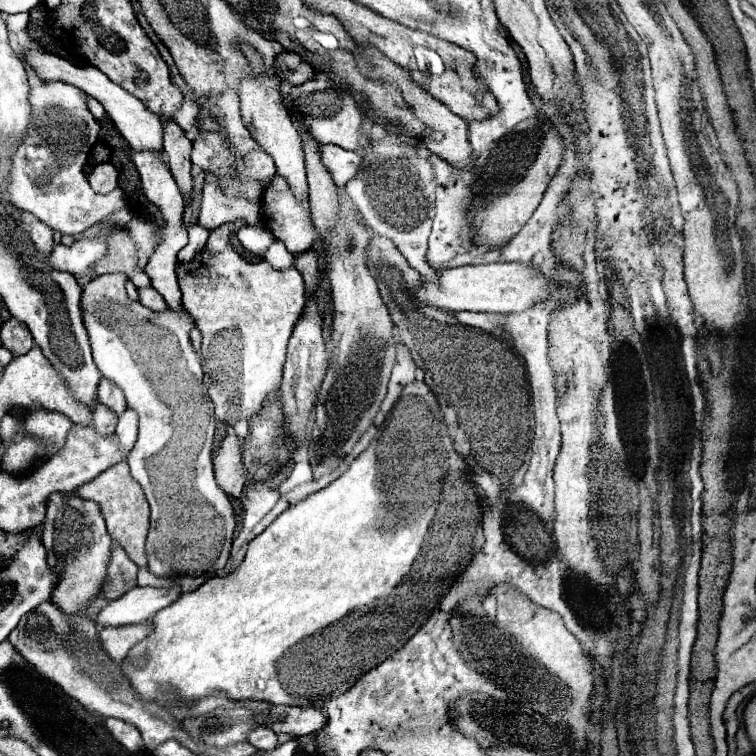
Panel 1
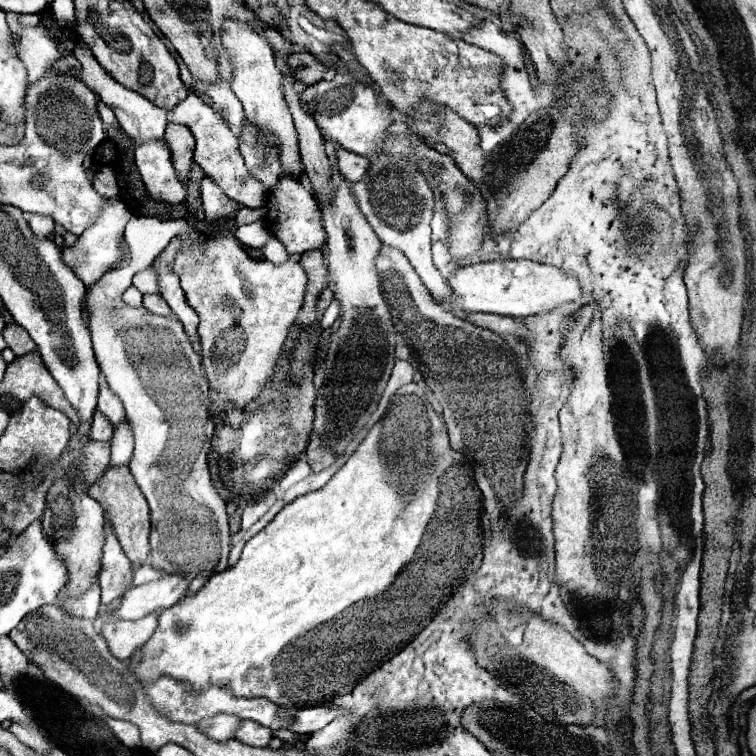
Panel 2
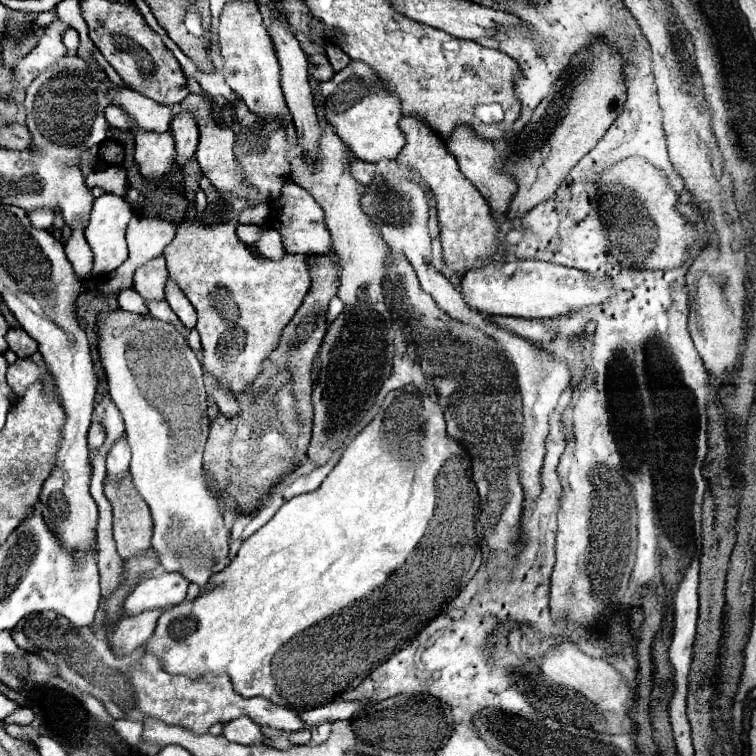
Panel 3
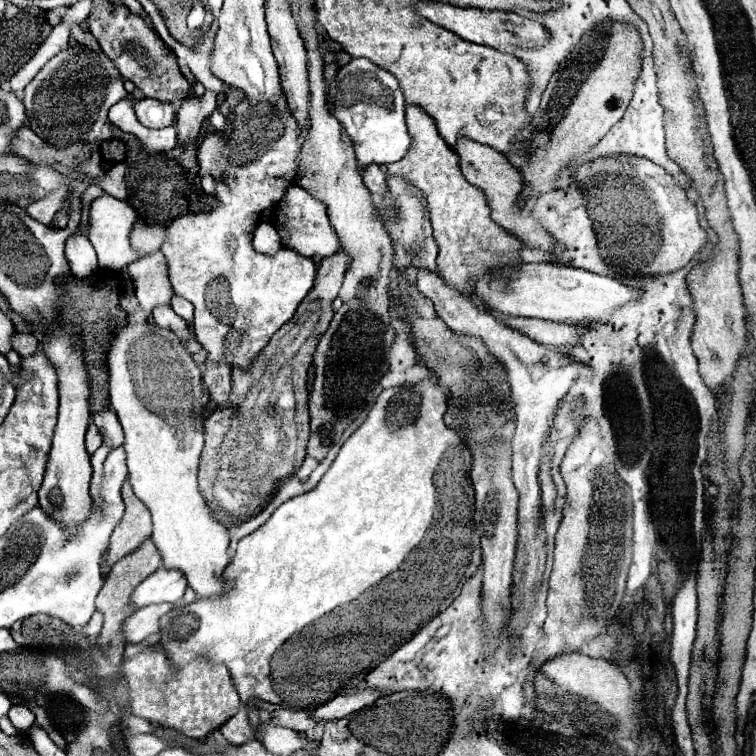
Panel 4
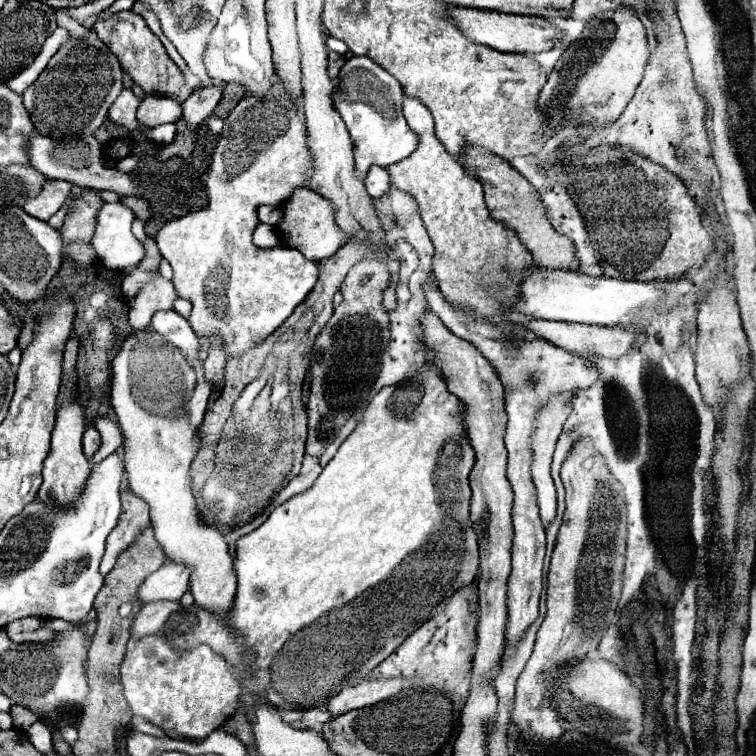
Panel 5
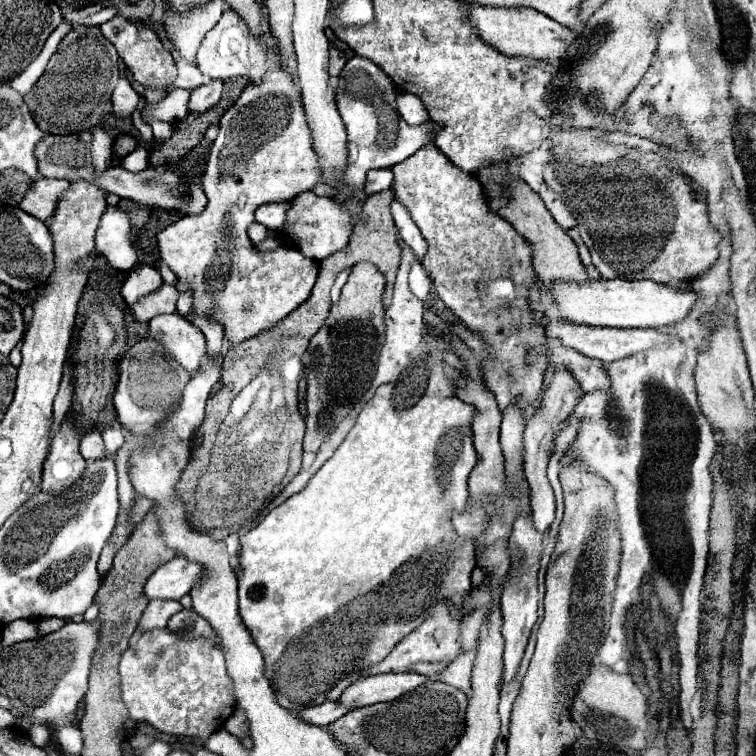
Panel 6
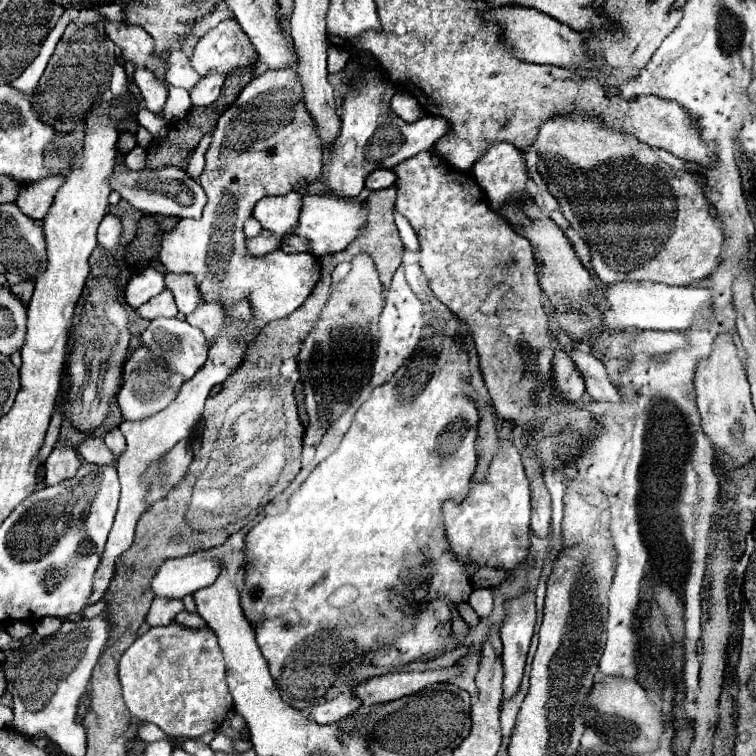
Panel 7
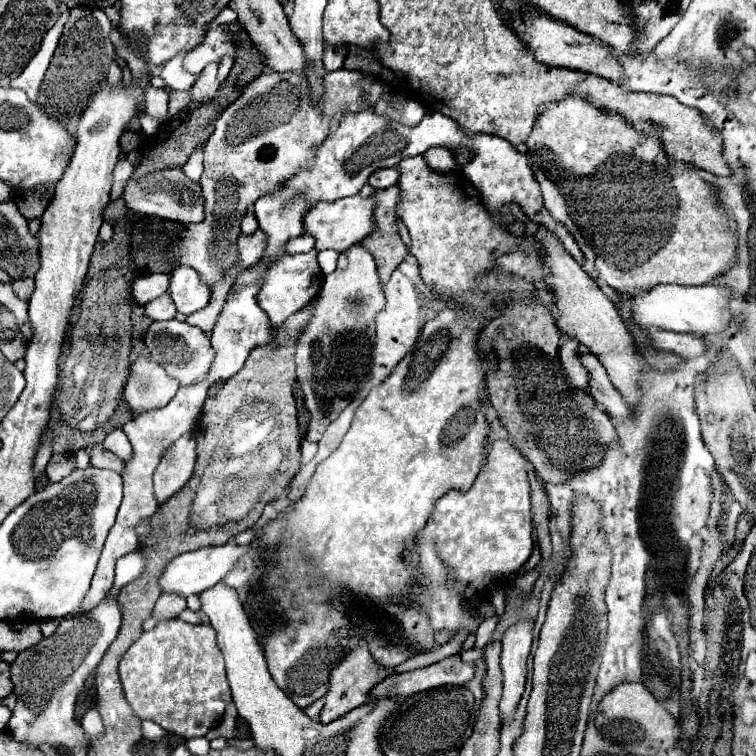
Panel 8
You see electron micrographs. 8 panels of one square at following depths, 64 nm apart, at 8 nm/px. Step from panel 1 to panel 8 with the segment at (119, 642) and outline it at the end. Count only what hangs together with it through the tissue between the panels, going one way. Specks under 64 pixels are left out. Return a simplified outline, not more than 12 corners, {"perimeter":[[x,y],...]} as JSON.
{"perimeter":[[162,594],[154,606],[158,620],[172,620],[186,608],[186,598]]}

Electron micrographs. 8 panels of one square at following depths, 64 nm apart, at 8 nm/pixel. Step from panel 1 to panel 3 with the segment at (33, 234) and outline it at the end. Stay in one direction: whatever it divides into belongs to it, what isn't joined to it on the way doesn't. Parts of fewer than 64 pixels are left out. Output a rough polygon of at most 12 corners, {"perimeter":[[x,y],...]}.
{"perimeter":[[36,208],[28,212],[34,226],[50,230],[54,208]]}

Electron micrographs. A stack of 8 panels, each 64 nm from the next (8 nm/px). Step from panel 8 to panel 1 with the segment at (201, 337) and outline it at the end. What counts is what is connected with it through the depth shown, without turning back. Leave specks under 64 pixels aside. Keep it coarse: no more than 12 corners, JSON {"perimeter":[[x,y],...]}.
{"perimeter":[[142,288],[140,302],[154,312],[168,310],[154,288]]}

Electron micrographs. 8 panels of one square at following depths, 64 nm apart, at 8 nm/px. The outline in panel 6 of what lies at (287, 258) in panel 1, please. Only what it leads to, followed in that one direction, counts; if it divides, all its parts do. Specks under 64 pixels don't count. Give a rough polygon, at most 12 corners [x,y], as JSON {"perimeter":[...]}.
{"perimeter":[[254,222],[248,228],[250,240],[262,242],[268,236],[268,228]]}

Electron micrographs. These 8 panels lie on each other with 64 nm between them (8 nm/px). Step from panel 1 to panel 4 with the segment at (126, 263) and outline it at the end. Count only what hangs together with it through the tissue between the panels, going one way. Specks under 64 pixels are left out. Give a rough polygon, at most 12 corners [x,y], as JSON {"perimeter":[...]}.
{"perimeter":[[155,252],[129,268],[144,314],[148,322],[156,306],[168,306],[174,292],[166,258]]}

